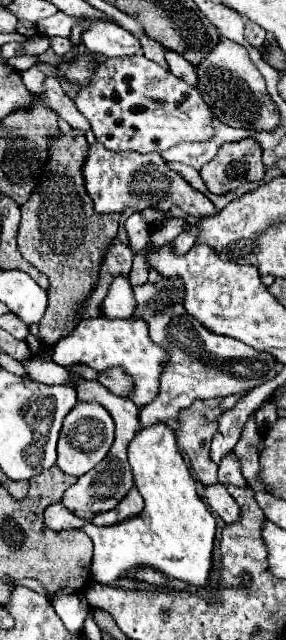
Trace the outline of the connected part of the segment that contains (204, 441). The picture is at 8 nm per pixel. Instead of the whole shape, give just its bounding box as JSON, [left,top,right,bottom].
[176,400,224,486]

